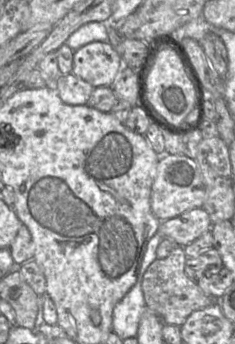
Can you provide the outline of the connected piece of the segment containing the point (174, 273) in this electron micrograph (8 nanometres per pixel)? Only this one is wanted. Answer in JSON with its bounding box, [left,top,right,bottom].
[142,246,215,326]

